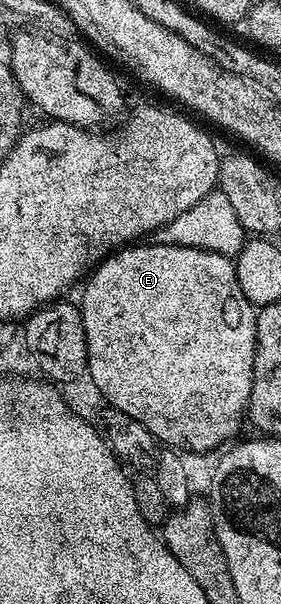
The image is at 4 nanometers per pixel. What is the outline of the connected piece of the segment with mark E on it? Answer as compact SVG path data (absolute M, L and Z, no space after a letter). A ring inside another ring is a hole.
M131 244L126 248L119 248L108 253L107 257L90 271L89 277L86 279L88 282L87 287L83 290L81 309L87 337L87 374L89 379L91 378L92 384L99 389L100 396L108 402L106 405L110 409L125 412L129 416L133 416L133 420L145 424L148 432L155 437L156 443L162 444L164 447L174 448L179 452L192 450L195 454L203 454L206 450L215 450L218 446L226 447L232 441L230 438L238 432L239 425L245 422L247 402L251 399L256 307L246 299L241 290L234 261L228 255L209 252L201 248L185 248L184 246L139 245L143 244Z

